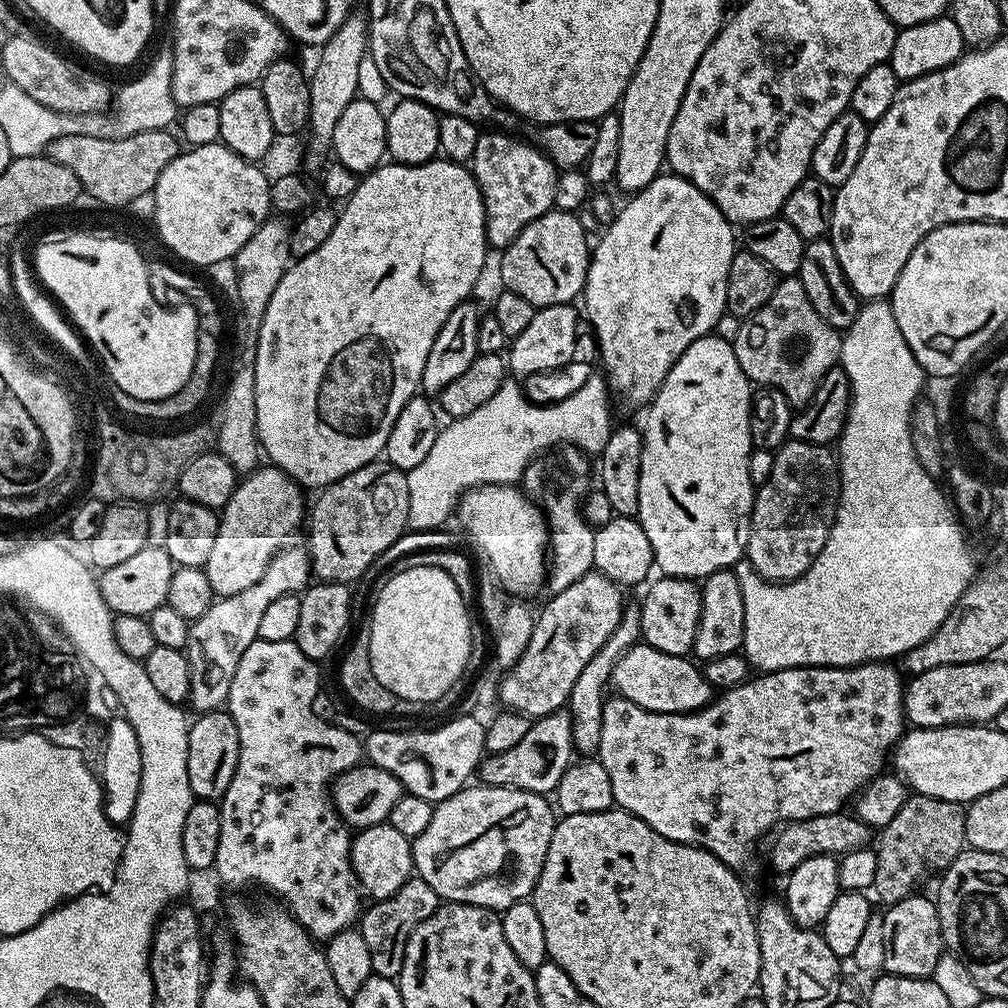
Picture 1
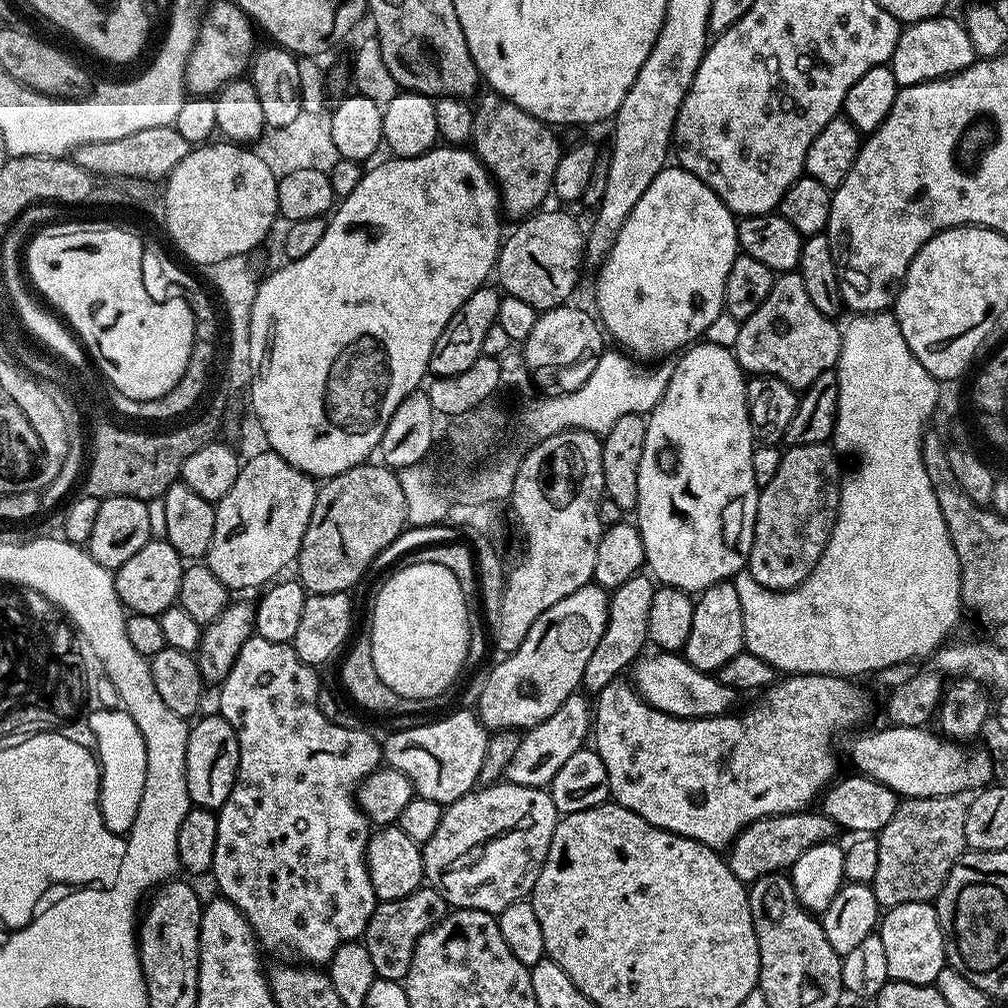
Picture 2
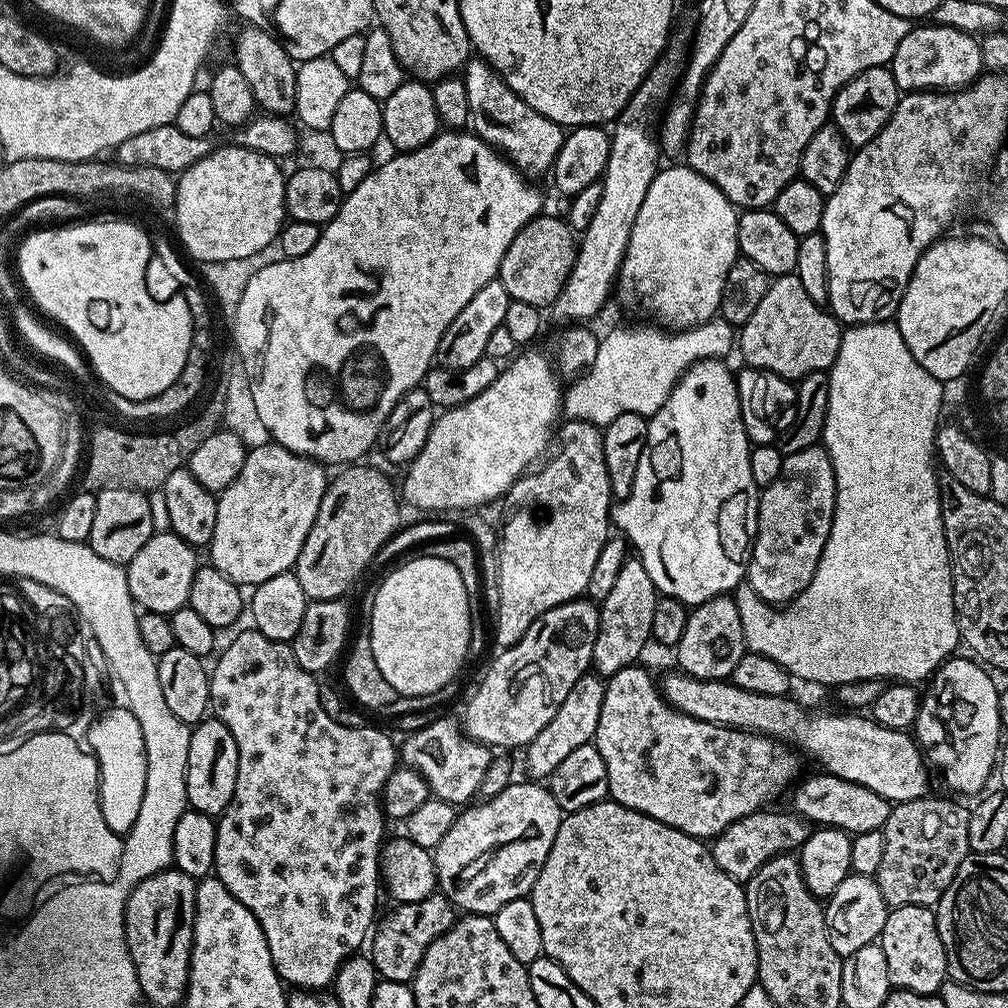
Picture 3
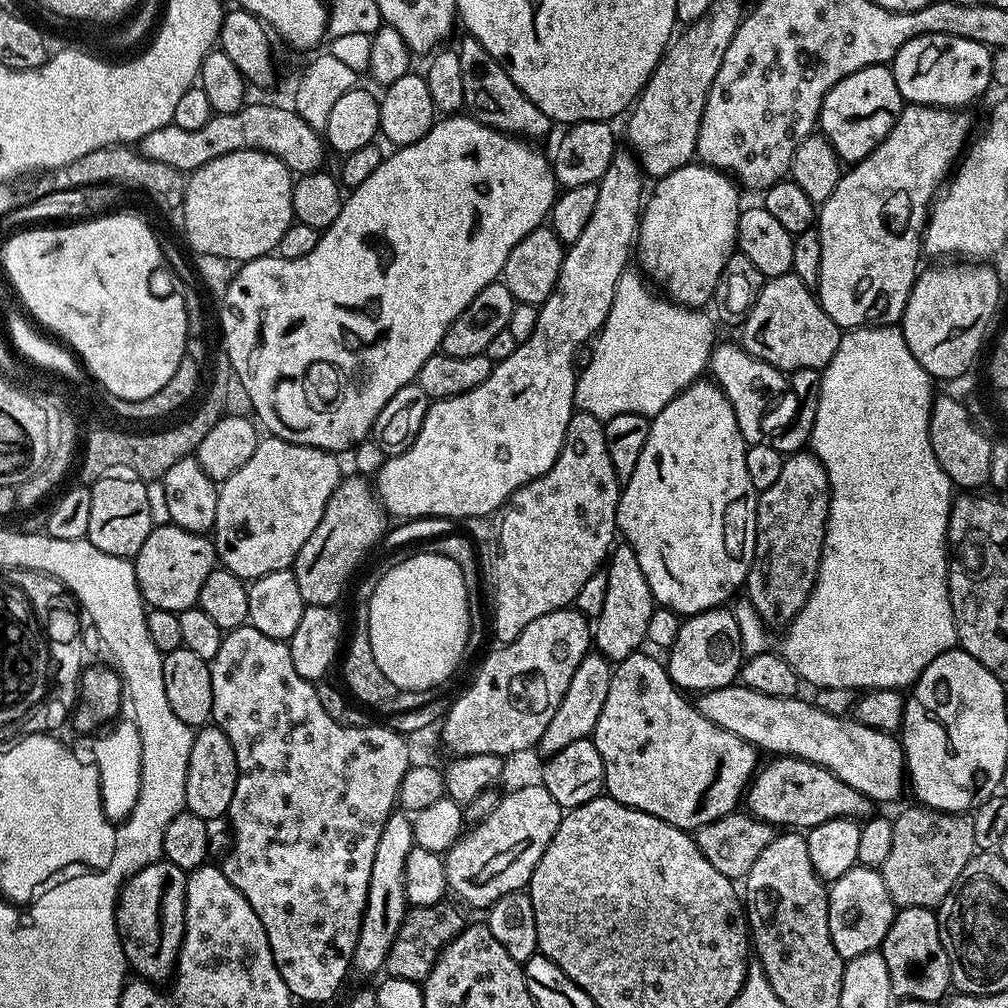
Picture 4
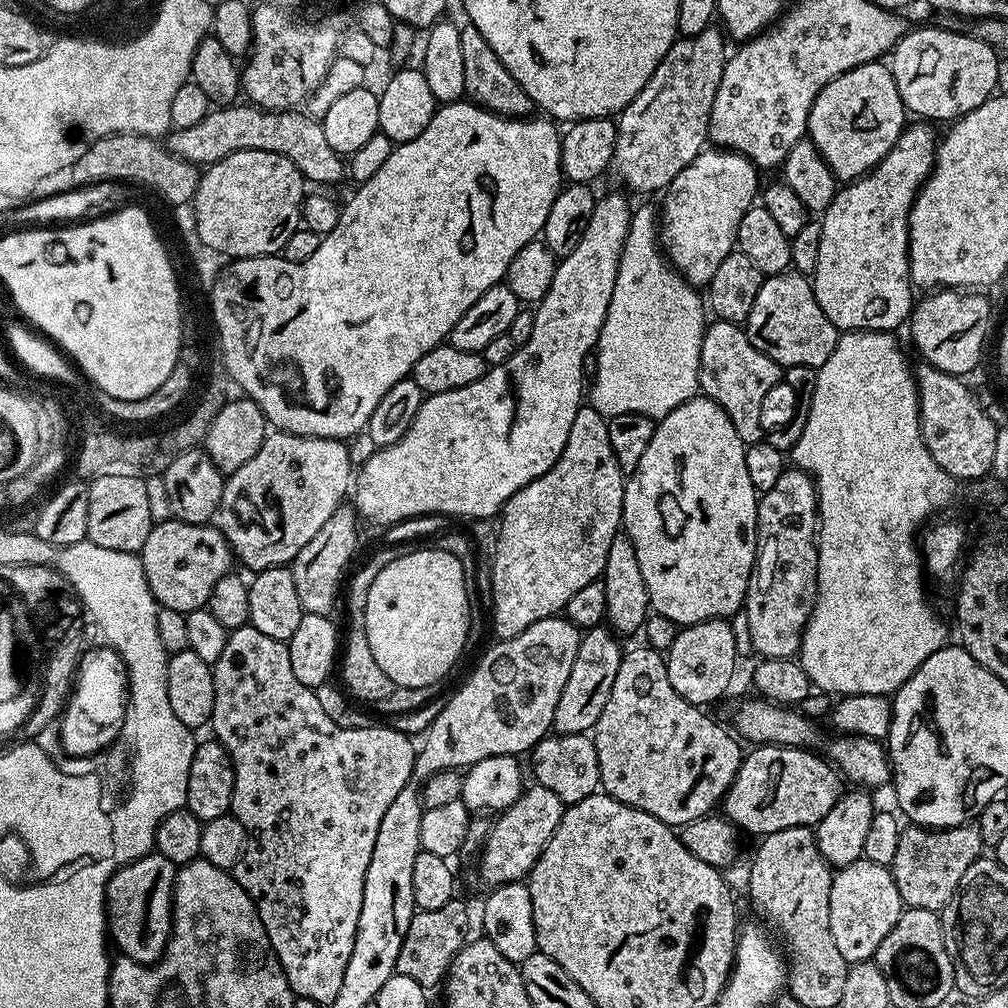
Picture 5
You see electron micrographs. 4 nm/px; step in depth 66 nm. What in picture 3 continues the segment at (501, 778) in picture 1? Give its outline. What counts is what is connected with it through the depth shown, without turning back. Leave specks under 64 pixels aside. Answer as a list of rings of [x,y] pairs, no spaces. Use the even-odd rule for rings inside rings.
[[[586,674],[574,682],[574,690],[566,694],[566,702],[558,706],[558,714],[550,718],[550,722],[526,745],[528,752],[528,772],[532,778],[547,778],[558,765],[572,753],[578,750],[578,746],[591,744],[595,741],[598,730],[598,714],[602,710],[602,698],[604,697],[605,681],[595,674]]]

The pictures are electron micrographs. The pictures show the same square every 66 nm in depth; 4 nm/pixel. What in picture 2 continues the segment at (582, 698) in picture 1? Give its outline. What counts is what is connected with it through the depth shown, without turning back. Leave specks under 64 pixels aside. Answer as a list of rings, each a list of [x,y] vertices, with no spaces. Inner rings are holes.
[[[637,574],[622,582],[622,586],[611,589],[608,597],[606,630],[602,630],[602,638],[598,638],[598,646],[594,646],[594,654],[590,654],[590,662],[586,662],[584,671],[583,687],[589,688],[589,693],[598,693],[606,686],[610,686],[610,682],[621,679],[625,675],[624,671],[627,668],[629,671],[636,661],[641,659],[645,651],[644,644],[649,643],[650,602],[655,593],[653,581],[644,574]]]

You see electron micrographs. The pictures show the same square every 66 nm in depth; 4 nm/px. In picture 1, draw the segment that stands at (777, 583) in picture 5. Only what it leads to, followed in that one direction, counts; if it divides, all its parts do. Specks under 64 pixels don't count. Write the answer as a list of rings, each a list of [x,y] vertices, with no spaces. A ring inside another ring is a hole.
[[[789,438],[781,448],[775,449],[774,470],[770,470],[770,478],[755,489],[752,497],[752,521],[746,559],[754,566],[757,574],[769,582],[796,580],[806,574],[814,558],[818,558],[822,546],[826,546],[826,538],[830,538],[839,500],[840,461],[829,445],[811,444]]]

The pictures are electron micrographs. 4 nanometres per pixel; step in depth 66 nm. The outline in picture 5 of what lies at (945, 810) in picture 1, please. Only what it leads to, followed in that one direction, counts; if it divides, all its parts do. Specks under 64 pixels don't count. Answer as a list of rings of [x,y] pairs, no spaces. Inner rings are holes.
[[[969,822],[957,828],[921,828],[908,826],[898,838],[898,851],[890,871],[898,886],[902,902],[909,908],[939,913],[954,898],[962,882],[962,874],[970,870],[975,860],[981,859],[985,844],[975,823]]]

